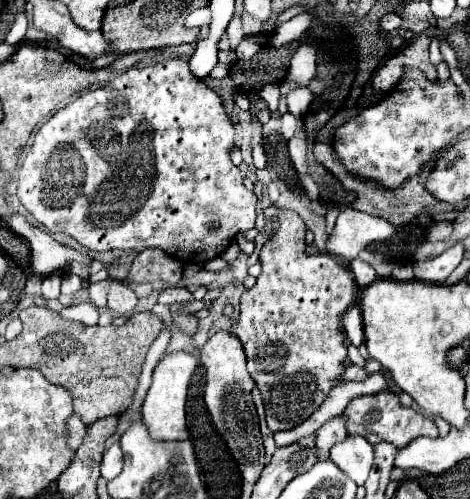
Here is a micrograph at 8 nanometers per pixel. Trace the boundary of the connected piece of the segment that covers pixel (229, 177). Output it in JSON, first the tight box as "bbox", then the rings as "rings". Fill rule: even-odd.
{"bbox":[18,59,256,263],"rings":[[[168,59],[156,65],[148,67],[130,67],[128,73],[122,73],[120,77],[112,79],[112,83],[106,83],[104,87],[96,91],[88,91],[80,95],[76,101],[68,103],[64,109],[60,109],[54,117],[50,117],[36,133],[34,145],[28,151],[18,177],[18,197],[22,205],[28,209],[28,213],[44,225],[50,233],[66,233],[74,237],[80,245],[88,247],[90,251],[144,251],[146,247],[158,247],[166,251],[168,255],[176,257],[178,261],[186,263],[206,263],[226,251],[226,247],[234,241],[238,231],[248,231],[254,227],[256,219],[256,195],[248,191],[242,185],[240,169],[232,163],[230,155],[234,149],[234,123],[226,115],[224,105],[220,97],[206,87],[204,81],[192,75],[186,59]],[[212,221],[220,221],[220,227],[216,231],[210,229]]]}

